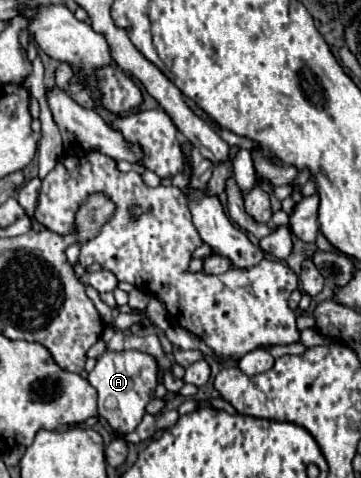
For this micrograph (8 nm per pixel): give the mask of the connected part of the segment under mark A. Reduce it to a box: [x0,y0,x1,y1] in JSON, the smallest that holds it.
[88,351,158,433]

